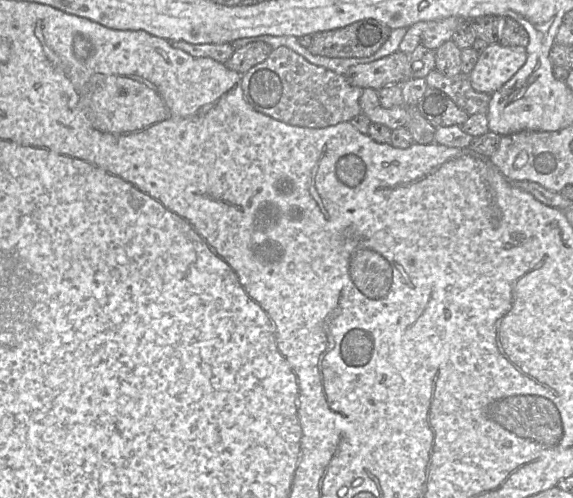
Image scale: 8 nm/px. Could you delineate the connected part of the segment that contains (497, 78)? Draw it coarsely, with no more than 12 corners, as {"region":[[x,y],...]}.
{"region":[[494,43],[469,74],[492,94],[526,62],[525,47]]}

